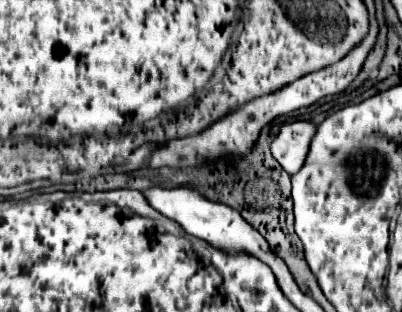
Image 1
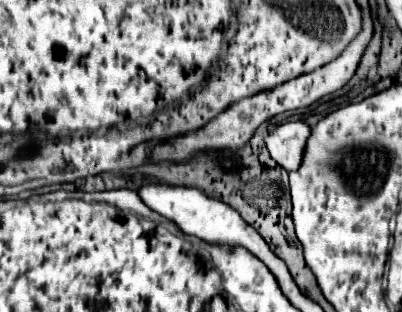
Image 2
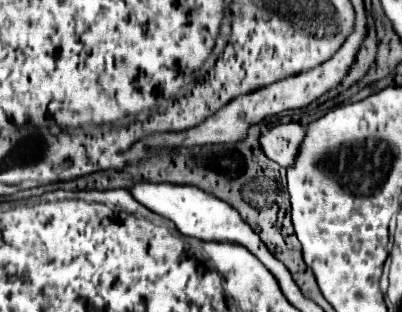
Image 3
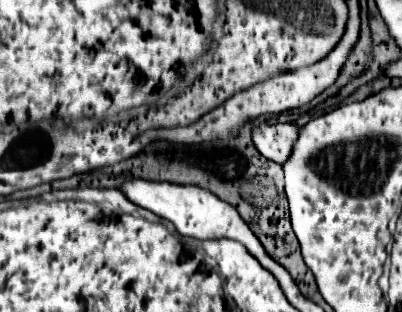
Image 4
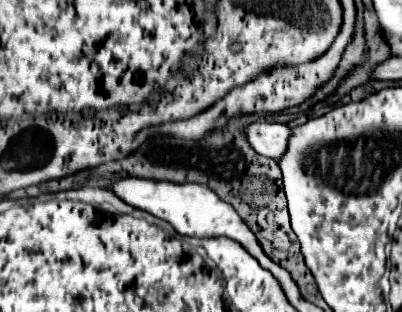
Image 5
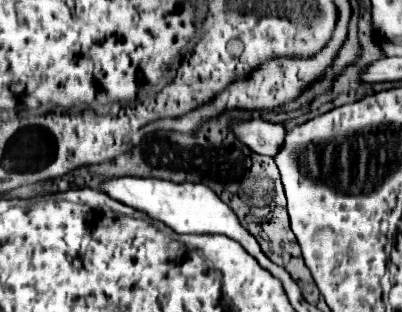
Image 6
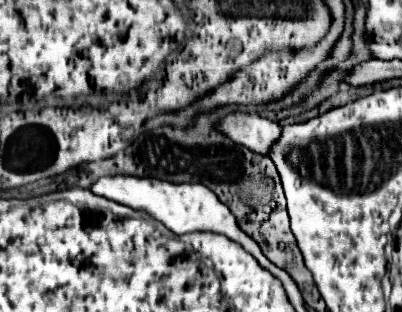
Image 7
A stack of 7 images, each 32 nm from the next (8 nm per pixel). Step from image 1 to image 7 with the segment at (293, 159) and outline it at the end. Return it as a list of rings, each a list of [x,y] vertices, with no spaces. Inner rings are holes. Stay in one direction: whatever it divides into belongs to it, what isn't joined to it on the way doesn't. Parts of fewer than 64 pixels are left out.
[[[234,112],[234,114],[228,114],[226,120],[220,124],[220,132],[224,132],[236,144],[250,148],[252,152],[268,154],[272,144],[280,140],[282,126],[256,114]]]

